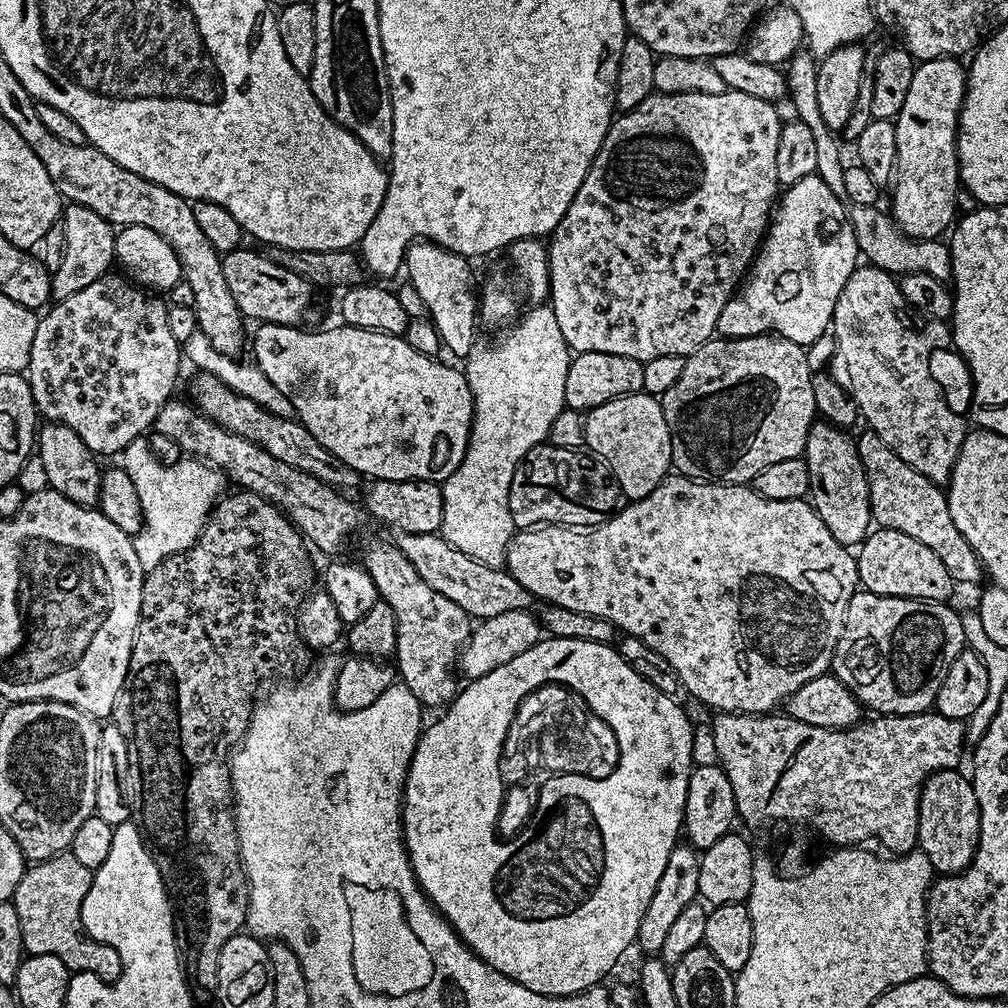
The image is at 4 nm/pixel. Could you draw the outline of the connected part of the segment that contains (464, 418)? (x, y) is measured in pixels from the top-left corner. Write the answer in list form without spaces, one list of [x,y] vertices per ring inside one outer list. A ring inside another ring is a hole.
[[[263,322],[255,325],[256,333],[251,333],[250,348],[252,344],[252,352],[254,363],[265,374],[266,378],[270,380],[282,392],[290,398],[290,402],[294,404],[297,410],[300,423],[306,426],[306,430],[310,430],[310,434],[314,434],[314,438],[318,438],[318,442],[322,442],[322,446],[326,446],[326,450],[330,450],[330,454],[334,454],[341,462],[348,468],[360,473],[361,477],[371,478],[372,480],[435,480],[442,482],[446,478],[450,478],[450,474],[454,474],[454,470],[458,470],[458,466],[462,462],[462,458],[468,449],[468,439],[472,433],[472,391],[468,385],[468,380],[464,377],[463,371],[459,367],[451,368],[448,364],[443,364],[443,359],[433,358],[426,354],[418,354],[418,350],[414,350],[414,346],[410,346],[405,342],[403,336],[391,336],[390,334],[382,334],[381,332],[371,332],[370,330],[362,330],[361,328],[350,328],[347,326],[339,326],[340,328],[328,328],[325,332],[303,332],[303,327],[293,326],[290,324],[266,324]]]

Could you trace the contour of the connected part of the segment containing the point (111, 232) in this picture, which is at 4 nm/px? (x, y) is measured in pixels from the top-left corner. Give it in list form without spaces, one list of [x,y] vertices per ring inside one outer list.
[[[69,203],[62,212],[62,223],[66,242],[64,243],[64,253],[60,259],[60,264],[51,273],[53,301],[70,298],[70,294],[78,294],[78,290],[86,290],[90,282],[98,278],[109,275],[113,267],[115,256],[115,238],[117,229],[102,214],[94,214],[81,204]]]

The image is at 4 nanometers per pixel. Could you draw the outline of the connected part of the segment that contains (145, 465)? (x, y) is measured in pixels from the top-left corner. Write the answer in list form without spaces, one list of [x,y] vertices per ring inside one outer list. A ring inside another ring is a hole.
[[[141,438],[130,442],[130,446],[124,448],[122,467],[130,474],[130,482],[134,482],[138,490],[138,502],[142,502],[144,527],[132,536],[132,545],[134,550],[138,550],[138,562],[142,562],[142,566],[147,570],[158,566],[168,556],[192,547],[193,542],[200,537],[200,532],[208,520],[208,513],[216,507],[217,500],[225,491],[226,477],[219,468],[213,468],[211,464],[195,458],[180,458],[184,460],[178,461],[177,464],[163,464],[162,461],[156,460],[146,441],[147,439]]]

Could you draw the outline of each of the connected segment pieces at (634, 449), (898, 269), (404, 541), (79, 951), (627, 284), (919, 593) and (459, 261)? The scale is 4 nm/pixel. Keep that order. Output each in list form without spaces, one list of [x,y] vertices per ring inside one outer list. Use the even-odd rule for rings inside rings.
[[[629,394],[620,396],[617,400],[606,402],[597,408],[587,409],[586,415],[580,410],[565,410],[554,418],[554,426],[548,431],[548,440],[558,448],[573,450],[587,449],[593,457],[601,456],[612,477],[618,482],[621,493],[629,501],[641,500],[650,494],[669,475],[672,463],[672,439],[668,423],[664,417],[663,403],[657,397],[647,394]]]
[[[851,205],[849,207],[849,220],[851,222],[851,228],[854,230],[854,238],[857,246],[857,251],[864,257],[864,255],[869,259],[867,260],[871,267],[873,268],[881,268],[882,270],[886,270],[887,272],[892,273],[893,276],[899,278],[901,276],[905,276],[906,274],[918,274],[921,272],[922,274],[930,274],[930,278],[938,278],[939,280],[943,280],[945,282],[951,281],[952,279],[952,251],[951,247],[941,239],[934,239],[934,240],[912,240],[911,237],[907,237],[904,235],[903,232],[897,227],[895,224],[894,219],[890,217],[885,211],[884,213],[878,210],[879,207],[872,205],[870,207],[858,206],[858,205]]]
[[[402,532],[395,537],[394,543],[397,548],[402,550],[402,554],[406,554],[406,558],[410,558],[410,566],[414,566],[414,570],[418,570],[418,575],[433,590],[438,590],[438,594],[450,598],[450,602],[462,606],[462,610],[466,610],[466,614],[477,621],[494,618],[494,614],[506,614],[506,610],[528,610],[533,607],[531,604],[534,604],[534,598],[526,590],[526,586],[522,586],[522,582],[518,582],[504,568],[491,568],[470,558],[470,554],[462,554],[462,550],[450,546],[450,542],[446,542],[443,535],[434,532],[430,534]]]
[[[64,850],[61,856],[52,856],[49,860],[40,860],[36,865],[25,867],[22,874],[22,882],[14,890],[11,903],[18,910],[18,922],[22,922],[22,942],[27,955],[54,954],[66,962],[69,973],[89,972],[98,979],[113,984],[119,978],[124,967],[118,958],[118,950],[109,944],[101,944],[82,926],[82,898],[86,898],[88,892],[93,891],[92,884],[93,869],[82,866],[78,858],[72,856],[71,851]]]
[[[731,90],[722,94],[656,92],[634,106],[634,110],[613,119],[582,186],[578,186],[578,194],[574,194],[574,202],[570,202],[562,222],[558,222],[547,245],[548,273],[552,287],[550,307],[554,310],[554,318],[558,318],[562,338],[566,338],[573,353],[622,354],[641,362],[650,358],[662,358],[662,354],[678,354],[687,358],[697,352],[706,341],[713,339],[718,326],[718,314],[722,314],[726,302],[739,289],[746,273],[751,269],[778,200],[776,163],[781,123],[773,101],[750,98],[750,94]]]
[[[877,527],[869,531],[855,558],[860,584],[865,592],[929,602],[951,601],[954,581],[950,570],[942,566],[942,558],[938,558],[930,546],[922,546],[922,542],[910,538],[910,534],[902,534],[902,530]]]
[[[428,242],[423,245],[424,265],[420,268],[420,277],[414,283],[419,297],[429,307],[430,319],[436,325],[441,345],[448,348],[459,358],[466,358],[478,338],[478,296],[472,292],[472,268],[467,259],[445,248],[437,248]]]

